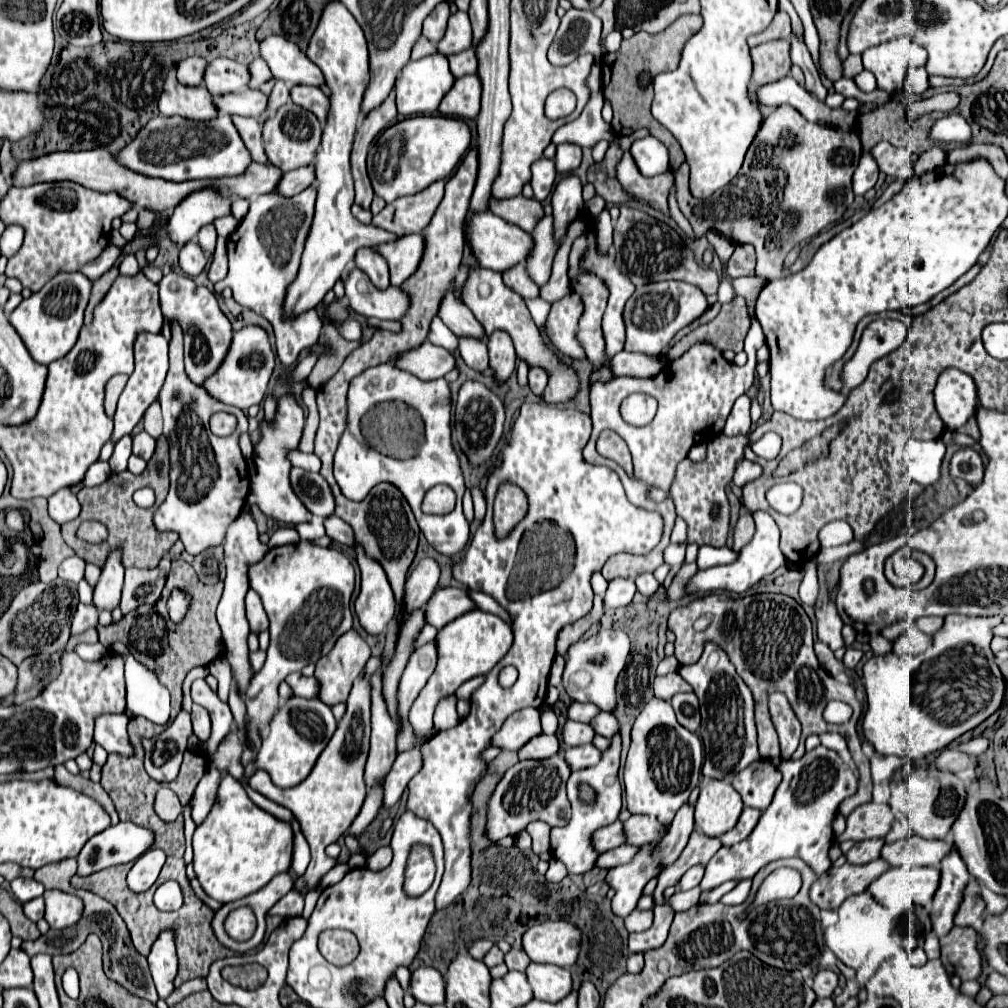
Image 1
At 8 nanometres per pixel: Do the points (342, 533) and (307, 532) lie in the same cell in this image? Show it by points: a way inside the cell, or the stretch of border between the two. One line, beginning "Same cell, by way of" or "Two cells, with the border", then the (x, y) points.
Two cells, with the border (323, 518), (323, 528), (325, 528), (325, 534)

